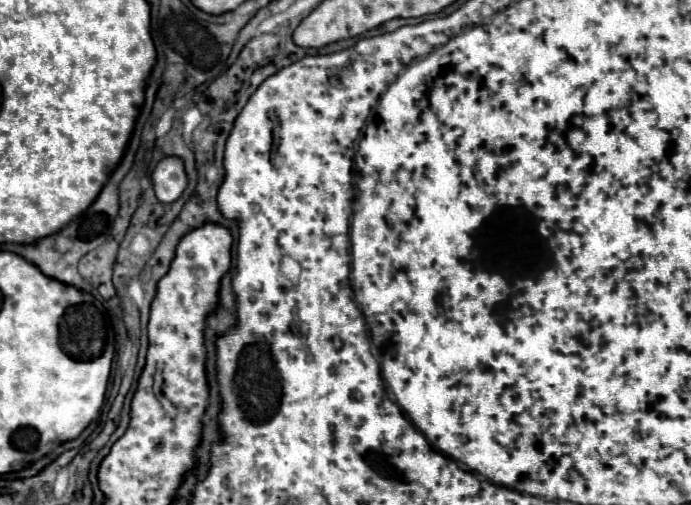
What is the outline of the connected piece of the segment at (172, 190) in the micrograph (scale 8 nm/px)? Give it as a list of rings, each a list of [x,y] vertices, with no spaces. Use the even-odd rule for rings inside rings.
[[[176,157],[162,159],[152,173],[152,183],[154,183],[156,197],[162,203],[176,201],[186,187],[186,173],[182,161]]]

